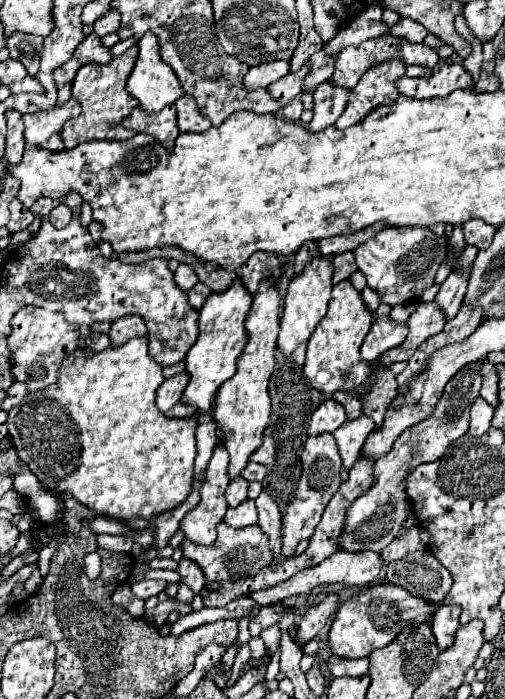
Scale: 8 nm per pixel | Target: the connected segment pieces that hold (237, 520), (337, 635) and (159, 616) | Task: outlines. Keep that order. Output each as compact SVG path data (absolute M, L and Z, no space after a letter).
M245 500L243 504L239 504L237 508L229 508L225 518L223 518L229 526L235 528L247 528L257 524L257 510L255 510L255 502L253 500Z
M375 584L365 586L359 594L353 594L339 606L339 612L331 624L327 644L331 652L339 658L363 658L369 656L373 650L383 648L389 644L405 626L423 620L429 620L435 612L435 606L429 602L411 596L399 586L393 584Z
M169 598L166 601L160 602L155 608L146 610L145 618L159 628L166 623L168 615L174 611L185 615L191 613L193 610L190 605L175 602L172 598Z

